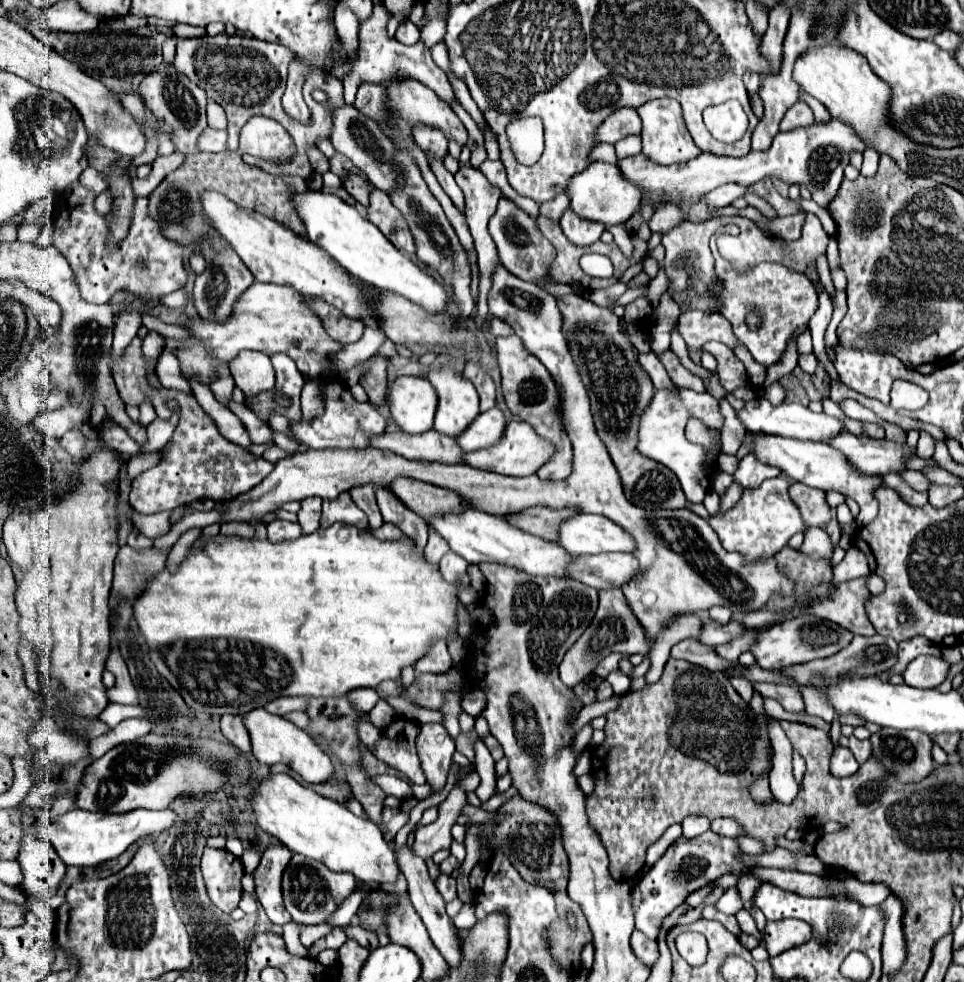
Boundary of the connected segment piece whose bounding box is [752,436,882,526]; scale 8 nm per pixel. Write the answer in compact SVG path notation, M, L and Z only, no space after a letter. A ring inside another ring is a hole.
M760 436L752 440L754 444L754 454L772 466L778 466L782 472L786 472L794 482L808 484L812 488L820 488L824 492L834 490L840 492L842 496L852 498L858 502L860 512L862 512L862 526L870 524L876 514L878 514L878 502L874 498L874 490L882 486L882 476L878 474L864 474L856 470L840 450L832 448L830 444L820 444L820 442L808 442L808 440L792 440L792 438L780 438L780 436Z

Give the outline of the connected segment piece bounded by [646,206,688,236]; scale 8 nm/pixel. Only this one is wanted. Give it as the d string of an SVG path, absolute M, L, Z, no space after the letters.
M662 206L662 210L658 208L658 212L654 212L652 218L646 224L648 224L648 228L652 232L658 232L660 236L664 236L666 230L670 230L670 228L674 228L680 222L686 222L686 220L688 218L686 218L684 212L680 212L680 208L676 208L676 206Z

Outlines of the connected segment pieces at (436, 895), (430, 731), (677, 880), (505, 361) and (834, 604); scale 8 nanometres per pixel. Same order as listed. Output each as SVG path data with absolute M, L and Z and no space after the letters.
M404 844L400 850L398 850L398 864L400 864L400 870L402 874L406 876L408 880L408 894L410 894L410 900L418 912L418 916L422 918L434 946L440 950L440 954L444 956L444 960L450 964L450 966L458 966L460 960L462 960L462 950L460 950L460 942L458 942L458 934L456 934L456 928L450 920L450 916L446 914L446 902L442 900L440 892L436 890L434 882L430 880L428 876L428 870L426 870L426 864L420 856L416 856L412 852L412 848L408 844Z
M424 724L420 726L416 746L418 746L420 764L426 776L426 784L430 784L432 792L442 792L452 766L454 740L450 738L444 726Z
M708 832L708 836L698 836L692 840L676 840L672 846L668 846L666 854L650 868L650 872L634 886L632 890L632 906L636 910L636 928L644 932L648 938L656 940L658 930L666 916L670 916L690 892L706 886L708 882L716 880L722 874L734 874L742 876L748 874L752 868L746 868L742 858L742 850L738 848L738 842L732 838L716 836Z
M500 336L494 340L494 348L498 354L498 366L502 370L502 392L510 412L520 420L532 424L540 436L556 444L554 458L538 470L538 478L560 480L560 474L572 472L572 444L564 432L564 424L560 418L560 392L556 392L556 382L552 382L546 366L538 358L532 358L528 350L524 350L524 344L518 336Z
M866 576L848 580L848 582L840 584L828 600L814 602L808 608L808 614L836 622L842 628L850 630L852 634L872 636L872 634L876 634L876 630L872 628L868 616L864 612L864 602L868 600L868 596L870 596L870 592L866 588Z

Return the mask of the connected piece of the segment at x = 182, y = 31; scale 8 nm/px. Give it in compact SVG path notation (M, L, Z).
M176 24L174 32L176 32L176 36L180 36L180 38L192 38L192 36L202 36L202 34L206 34L206 30L204 30L202 26L188 26L188 24Z

